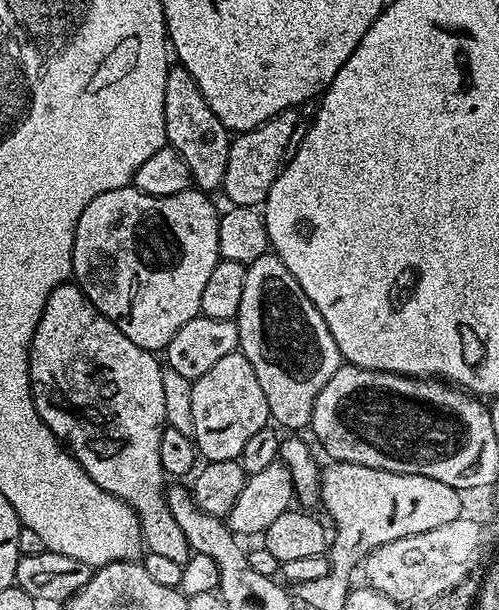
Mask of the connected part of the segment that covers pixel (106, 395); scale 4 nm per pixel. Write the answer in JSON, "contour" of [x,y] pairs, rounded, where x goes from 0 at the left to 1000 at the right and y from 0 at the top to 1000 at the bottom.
{"contour":[[[150,462],[120,466],[100,482],[100,489],[92,489],[92,502],[80,516],[76,534],[68,541],[68,554],[62,567],[56,569],[56,618],[64,628],[64,651],[68,652],[68,666],[76,672],[76,679],[84,685],[84,692],[108,713],[120,720],[120,726],[142,741],[144,749],[160,759],[164,770],[172,770],[172,777],[180,777],[180,784],[188,784],[188,790],[196,790],[196,797],[204,803],[212,803],[220,810],[228,810],[244,823],[253,823],[265,831],[265,838],[273,841],[273,848],[281,851],[281,869],[285,874],[285,892],[297,905],[331,911],[347,921],[367,925],[375,921],[381,910],[381,900],[373,889],[373,875],[365,875],[365,862],[357,862],[357,856],[349,856],[349,843],[341,843],[341,830],[333,811],[333,782],[325,770],[325,751],[317,746],[317,731],[325,726],[325,711],[333,700],[333,664],[331,641],[325,639],[325,597],[313,592],[315,585],[307,579],[297,577],[285,567],[269,567],[269,561],[261,561],[261,554],[253,554],[253,548],[244,548],[244,541],[236,541],[236,534],[228,534],[228,528],[212,523],[176,490],[168,487],[168,477],[160,467]]]}

